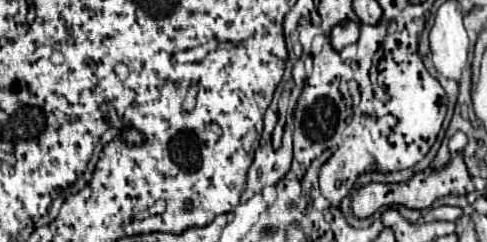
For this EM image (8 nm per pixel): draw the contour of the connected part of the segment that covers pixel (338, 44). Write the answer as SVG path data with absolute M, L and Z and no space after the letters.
M344 21L344 23L338 23L332 33L330 33L330 43L336 51L342 51L346 45L352 45L358 41L358 35L360 35L360 27L358 23L354 21Z

